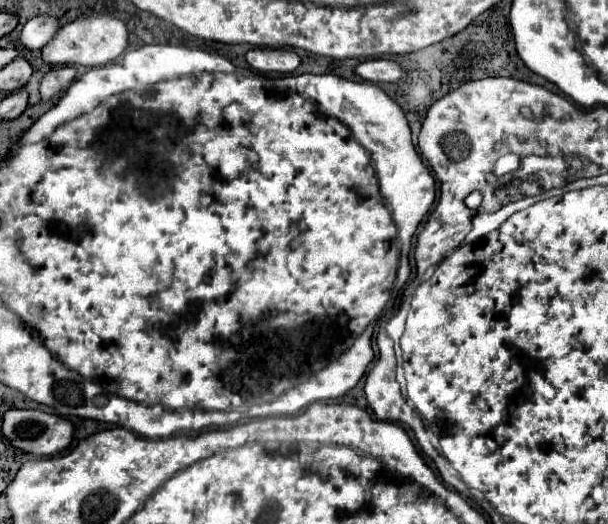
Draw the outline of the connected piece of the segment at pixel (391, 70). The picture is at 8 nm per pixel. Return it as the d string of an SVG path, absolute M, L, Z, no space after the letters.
M370 59L356 67L356 73L370 83L394 83L404 77L404 69L390 59Z

